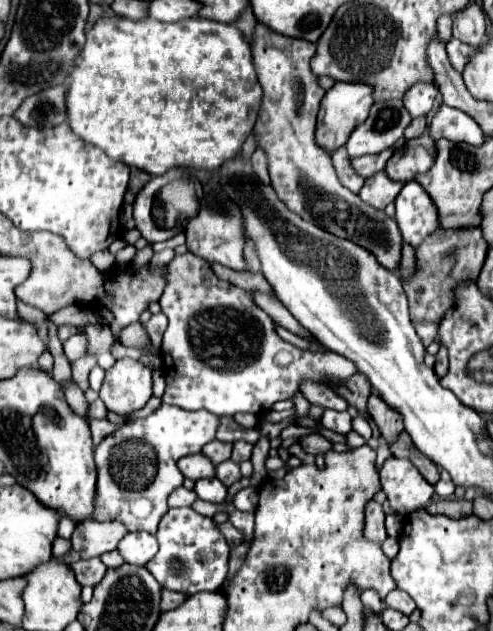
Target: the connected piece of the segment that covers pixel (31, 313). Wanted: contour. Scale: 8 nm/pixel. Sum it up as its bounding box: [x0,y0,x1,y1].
[17,299,48,349]

